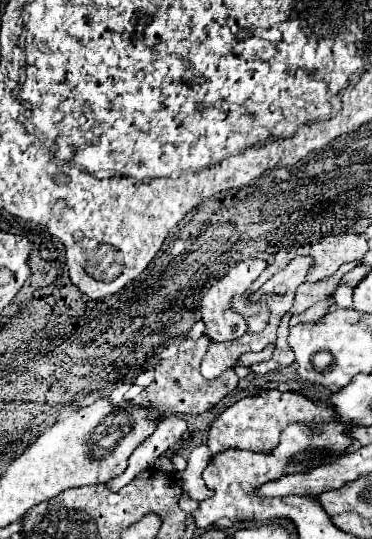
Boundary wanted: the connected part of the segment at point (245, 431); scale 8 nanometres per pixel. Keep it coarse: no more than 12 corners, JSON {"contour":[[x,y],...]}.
{"contour":[[269,390],[229,406],[209,430],[211,454],[271,452],[295,422],[323,424],[333,410]]}

